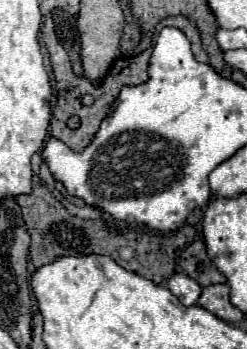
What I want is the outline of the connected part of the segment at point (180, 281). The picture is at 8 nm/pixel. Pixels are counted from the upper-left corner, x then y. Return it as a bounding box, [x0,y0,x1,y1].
[166,274,202,306]

